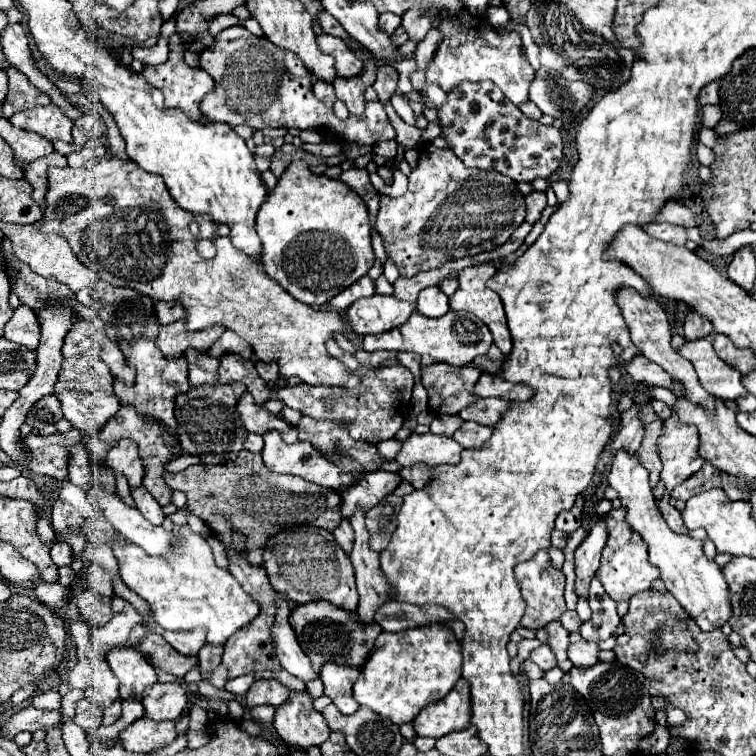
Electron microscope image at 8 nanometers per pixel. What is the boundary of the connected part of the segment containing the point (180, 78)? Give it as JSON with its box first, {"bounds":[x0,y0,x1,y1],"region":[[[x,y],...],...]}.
{"bounds":[146,63,214,119],"region":[[[170,63],[160,67],[146,67],[148,77],[146,81],[158,87],[166,97],[166,107],[178,107],[186,111],[194,119],[202,119],[198,111],[198,101],[206,93],[214,89],[212,77],[202,69],[190,69],[186,63],[176,63],[176,71],[170,75]]]}

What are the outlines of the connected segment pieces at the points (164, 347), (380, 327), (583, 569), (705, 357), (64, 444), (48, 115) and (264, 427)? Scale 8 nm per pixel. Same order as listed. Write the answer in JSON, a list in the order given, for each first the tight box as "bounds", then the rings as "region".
[{"bounds":[156,321,214,357],"region":[[[176,321],[170,325],[164,325],[158,333],[156,345],[166,357],[180,357],[188,347],[194,347],[198,351],[208,351],[214,343],[212,331],[186,331],[184,321]]]},{"bounds":[346,295,416,335],"region":[[[372,295],[354,301],[346,311],[346,321],[358,335],[376,335],[408,321],[416,303],[400,301],[394,295]]]},{"bounds":[576,517,608,597],"region":[[[600,517],[598,523],[590,529],[588,537],[576,549],[576,593],[582,597],[588,597],[588,583],[600,565],[600,555],[608,541],[606,531],[606,523]]]},{"bounds":[678,339,748,401],"region":[[[708,339],[684,343],[682,347],[678,347],[678,353],[694,365],[702,387],[710,395],[722,401],[736,401],[748,395],[742,385],[742,375],[716,355]]]},{"bounds":[24,427,84,481],"region":[[[72,427],[68,433],[54,433],[48,437],[28,435],[24,441],[28,441],[28,449],[32,449],[32,465],[28,465],[28,469],[64,481],[68,479],[70,447],[84,443],[84,433]]]},{"bounds":[10,103,72,141],"region":[[[54,103],[46,105],[46,107],[34,107],[34,109],[24,109],[18,111],[10,117],[12,125],[26,129],[26,131],[34,131],[40,133],[44,137],[48,137],[50,141],[54,139],[62,139],[62,141],[72,141],[70,129],[72,129],[72,119]]]},{"bounds":[236,391,298,443],"region":[[[244,391],[238,399],[238,405],[236,405],[238,413],[240,413],[240,421],[242,425],[250,431],[250,433],[266,433],[266,431],[272,431],[276,429],[278,433],[282,433],[282,439],[286,443],[296,443],[298,441],[298,429],[290,423],[286,423],[282,417],[276,417],[272,413],[266,411],[264,405],[258,405],[254,401],[254,397]]]}]

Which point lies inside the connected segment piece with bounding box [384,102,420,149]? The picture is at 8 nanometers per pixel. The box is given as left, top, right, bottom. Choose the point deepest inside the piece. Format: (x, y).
(409, 136)

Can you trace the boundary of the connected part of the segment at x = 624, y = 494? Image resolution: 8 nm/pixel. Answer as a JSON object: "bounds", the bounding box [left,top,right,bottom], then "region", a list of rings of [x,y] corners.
{"bounds":[608,449,732,627],"region":[[[626,449],[618,451],[612,463],[612,471],[608,475],[610,487],[618,491],[622,505],[628,509],[626,521],[628,525],[642,535],[648,545],[650,563],[656,565],[662,573],[662,581],[672,595],[696,595],[696,597],[720,597],[720,627],[730,619],[732,605],[730,605],[730,591],[724,585],[722,571],[714,561],[708,561],[702,551],[702,543],[690,539],[688,535],[676,535],[668,529],[666,521],[662,519],[654,495],[648,485],[650,471],[638,461],[636,453],[628,453]]]}

